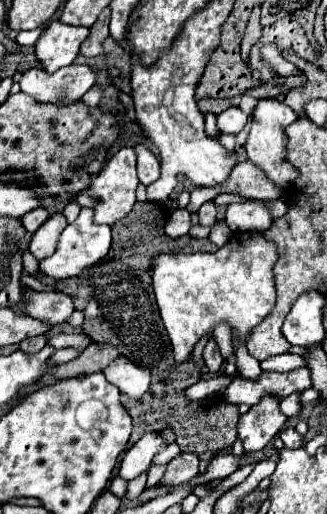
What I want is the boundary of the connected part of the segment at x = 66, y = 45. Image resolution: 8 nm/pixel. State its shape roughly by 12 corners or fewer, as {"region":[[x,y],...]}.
{"region":[[50,22],[36,42],[46,72],[74,62],[86,26]]}

